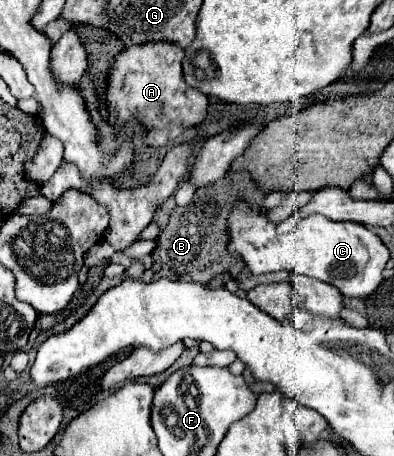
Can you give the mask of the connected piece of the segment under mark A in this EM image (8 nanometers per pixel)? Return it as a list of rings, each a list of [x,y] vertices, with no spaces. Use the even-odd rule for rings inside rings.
[[[148,42],[130,46],[120,56],[108,74],[108,120],[120,126],[130,116],[142,116],[150,128],[146,142],[150,146],[166,146],[170,140],[180,136],[186,128],[200,124],[208,112],[208,98],[186,84],[182,72],[182,58],[186,50],[170,42]]]

